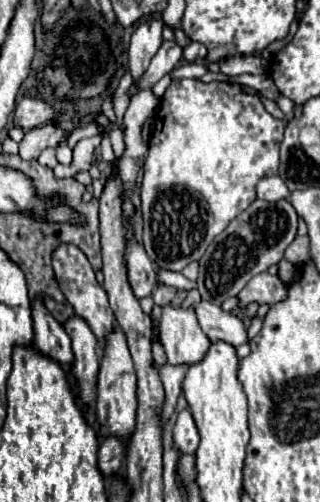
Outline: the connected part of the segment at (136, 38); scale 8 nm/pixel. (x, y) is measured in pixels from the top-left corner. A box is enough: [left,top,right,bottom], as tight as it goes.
[127,16,163,82]

